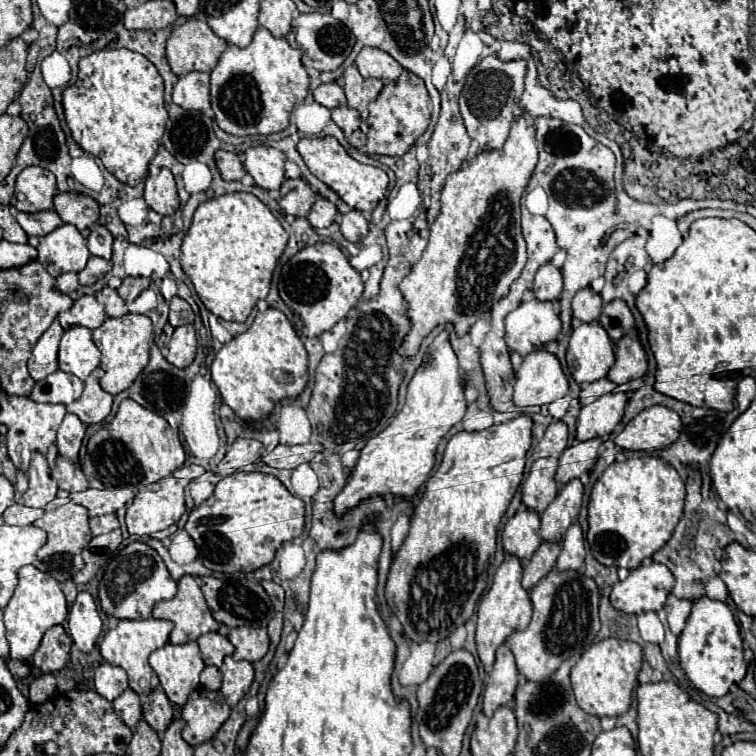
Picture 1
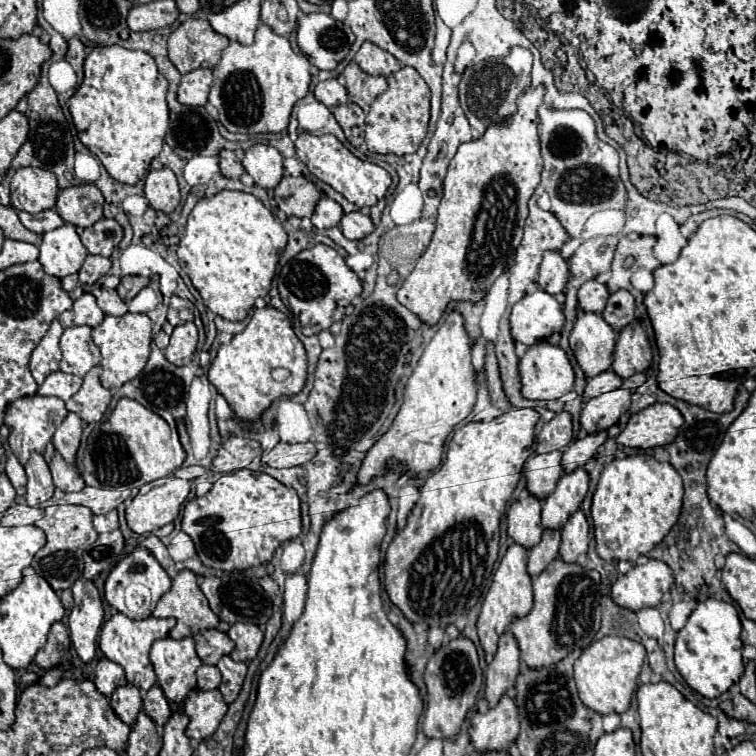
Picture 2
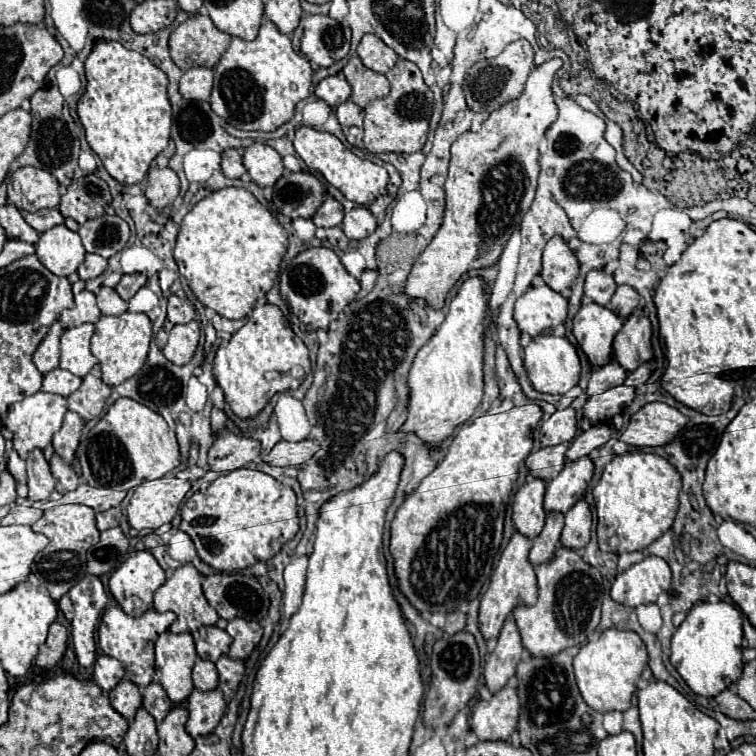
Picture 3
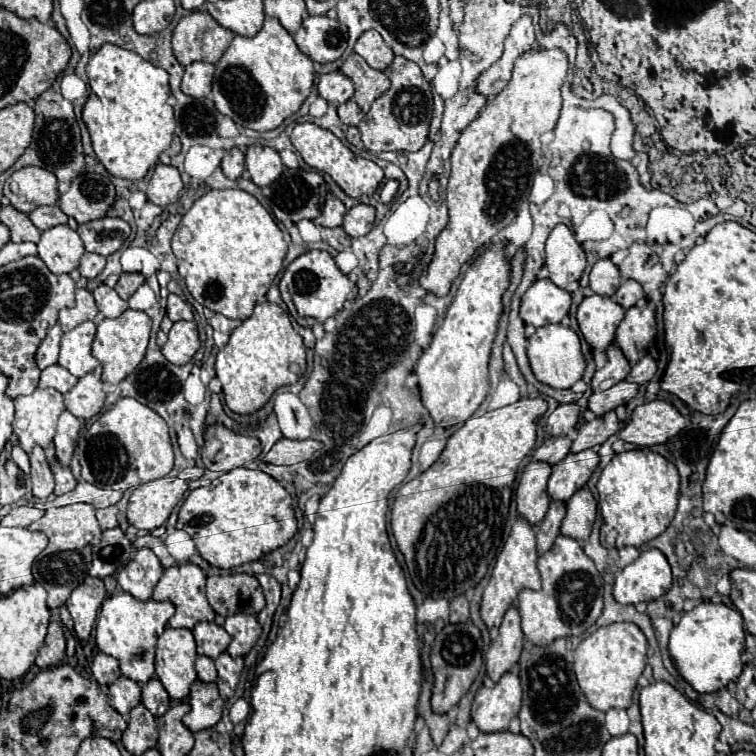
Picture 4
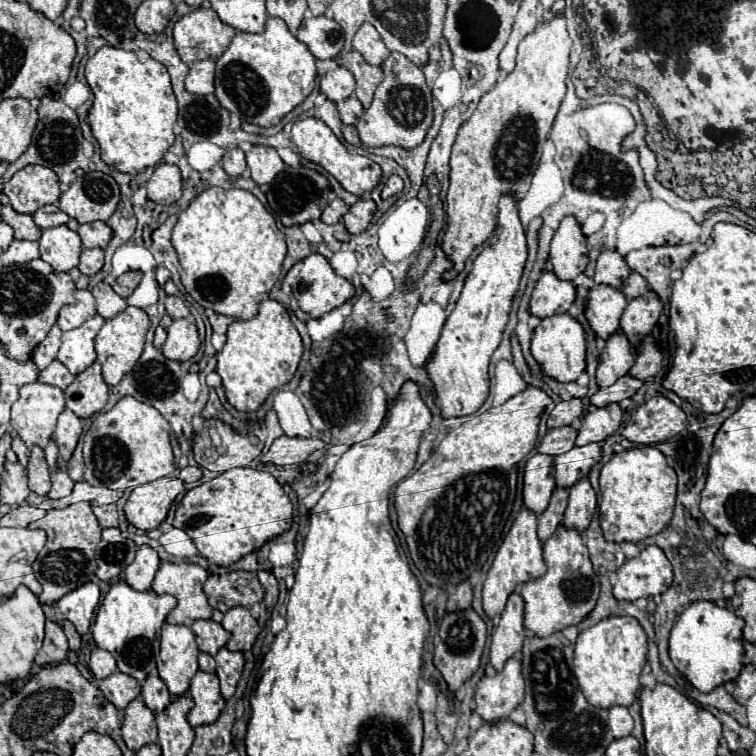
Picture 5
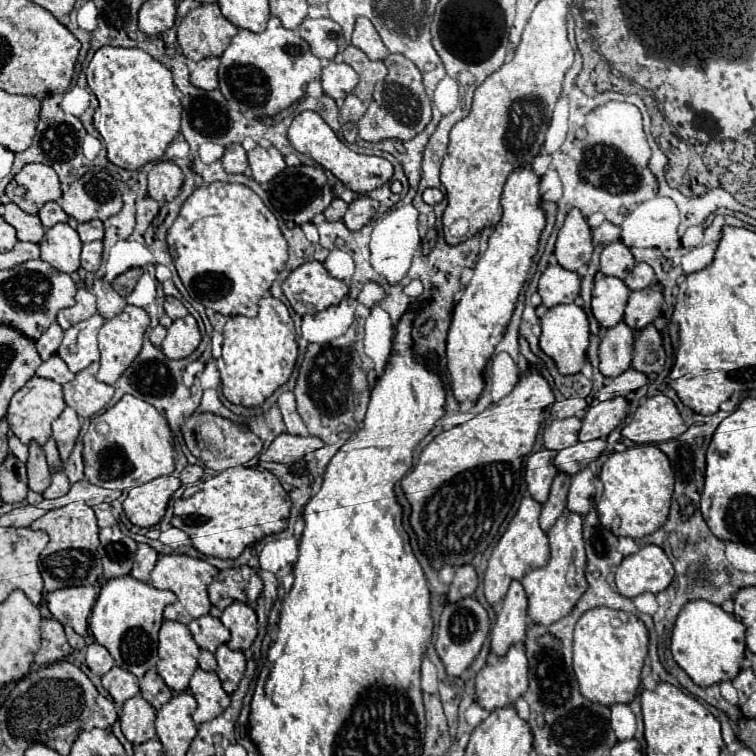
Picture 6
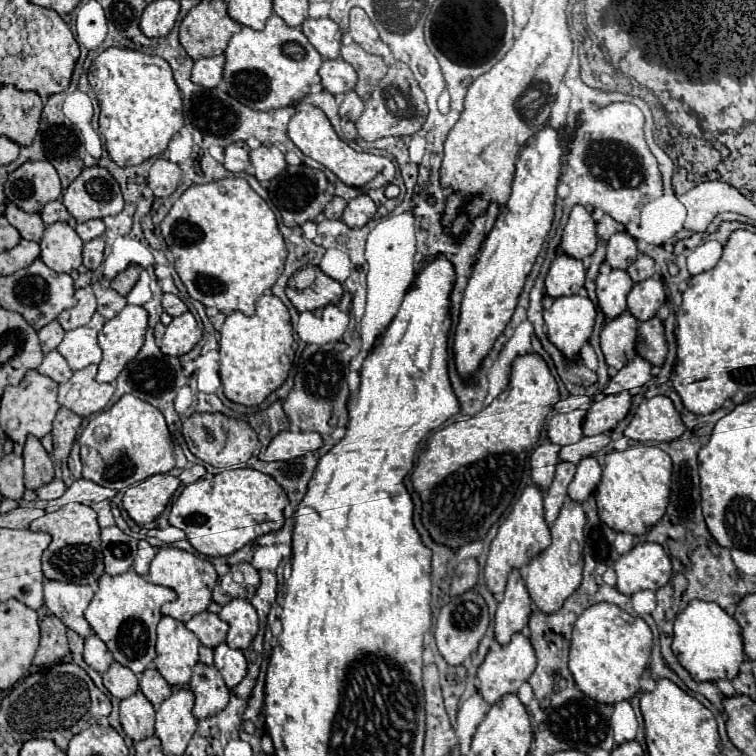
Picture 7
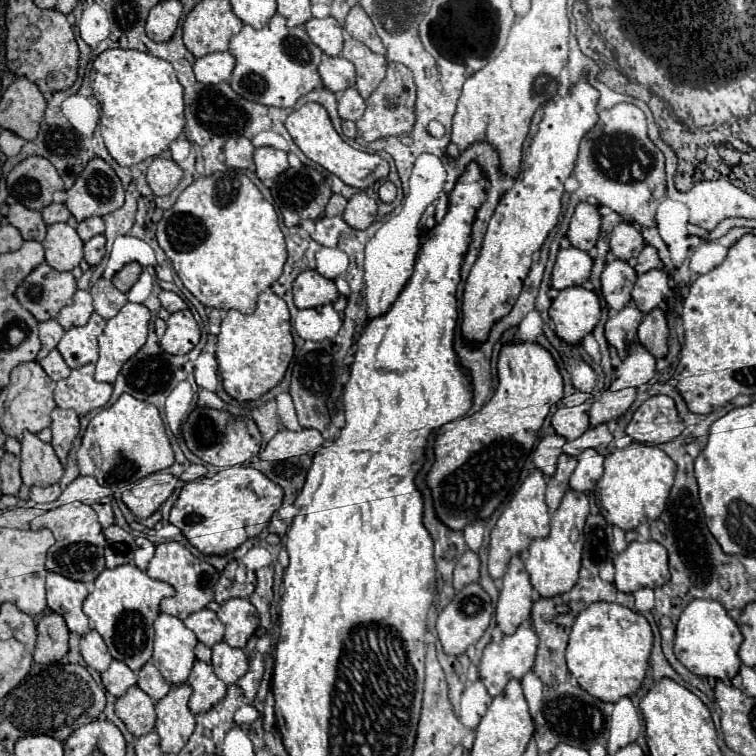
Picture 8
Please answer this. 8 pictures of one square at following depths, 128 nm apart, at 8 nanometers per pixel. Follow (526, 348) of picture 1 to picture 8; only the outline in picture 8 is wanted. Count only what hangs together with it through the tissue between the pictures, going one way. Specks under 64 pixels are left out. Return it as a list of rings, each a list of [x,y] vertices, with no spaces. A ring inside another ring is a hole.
[[[562,248],[558,252],[554,270],[552,270],[552,286],[556,290],[562,288],[570,288],[574,284],[584,284],[590,278],[590,270],[592,270],[592,258],[588,256],[588,252],[580,250],[580,248]]]

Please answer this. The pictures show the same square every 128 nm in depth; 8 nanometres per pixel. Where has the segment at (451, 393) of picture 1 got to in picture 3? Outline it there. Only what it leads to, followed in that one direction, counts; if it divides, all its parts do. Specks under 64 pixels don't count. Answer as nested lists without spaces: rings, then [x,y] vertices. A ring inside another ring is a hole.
[[[470,276],[450,302],[450,310],[438,332],[420,348],[410,368],[410,412],[402,424],[402,432],[414,432],[432,448],[438,448],[456,426],[464,424],[480,406],[484,380],[484,322],[488,316],[488,294],[482,276]]]

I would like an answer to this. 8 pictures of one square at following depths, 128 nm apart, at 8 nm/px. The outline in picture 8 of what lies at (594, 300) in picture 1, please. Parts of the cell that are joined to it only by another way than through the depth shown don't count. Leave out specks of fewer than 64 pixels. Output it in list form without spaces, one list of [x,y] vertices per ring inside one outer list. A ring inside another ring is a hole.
[[[620,222],[610,234],[610,250],[620,260],[636,258],[644,246],[646,246],[646,242],[644,242],[640,230],[636,230],[634,224],[630,224],[630,222]]]

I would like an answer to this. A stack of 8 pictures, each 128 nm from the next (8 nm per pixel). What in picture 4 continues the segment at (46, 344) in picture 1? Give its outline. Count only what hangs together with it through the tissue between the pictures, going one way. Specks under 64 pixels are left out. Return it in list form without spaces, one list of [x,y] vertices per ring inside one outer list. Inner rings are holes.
[[[56,324],[48,330],[46,338],[42,340],[42,344],[38,346],[36,352],[36,364],[40,370],[52,366],[58,362],[58,350],[60,350],[60,338],[62,338],[62,328]]]

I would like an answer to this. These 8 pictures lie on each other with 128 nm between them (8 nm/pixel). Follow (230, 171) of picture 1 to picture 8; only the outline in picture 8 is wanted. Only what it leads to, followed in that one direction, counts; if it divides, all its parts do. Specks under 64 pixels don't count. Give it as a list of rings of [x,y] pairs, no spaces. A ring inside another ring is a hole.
[[[244,136],[230,138],[224,146],[224,156],[226,156],[226,166],[228,168],[236,168],[236,170],[250,168],[252,162],[254,162],[252,154],[254,154],[254,146]]]

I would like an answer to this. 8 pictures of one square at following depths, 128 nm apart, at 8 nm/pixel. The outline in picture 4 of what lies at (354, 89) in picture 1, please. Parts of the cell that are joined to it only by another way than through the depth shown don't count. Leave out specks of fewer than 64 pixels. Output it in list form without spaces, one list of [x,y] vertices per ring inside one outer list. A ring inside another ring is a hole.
[[[350,54],[340,70],[354,82],[354,102],[362,112],[368,112],[370,104],[390,88],[390,80],[386,78],[386,74],[370,68],[360,54]]]

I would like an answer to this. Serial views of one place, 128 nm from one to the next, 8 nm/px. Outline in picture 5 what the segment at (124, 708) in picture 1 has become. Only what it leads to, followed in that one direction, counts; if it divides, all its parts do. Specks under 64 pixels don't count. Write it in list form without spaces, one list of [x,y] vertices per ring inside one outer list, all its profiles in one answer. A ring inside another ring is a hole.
[[[116,670],[114,674],[110,674],[108,678],[98,680],[98,688],[102,690],[102,694],[118,710],[124,710],[128,706],[128,702],[132,702],[134,698],[140,696],[140,684],[132,676],[126,676],[120,670]]]

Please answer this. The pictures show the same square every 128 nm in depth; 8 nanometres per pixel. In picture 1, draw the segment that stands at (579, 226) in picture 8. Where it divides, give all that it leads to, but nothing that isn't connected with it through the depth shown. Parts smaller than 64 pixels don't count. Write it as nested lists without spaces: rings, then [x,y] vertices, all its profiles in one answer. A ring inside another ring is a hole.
[[[544,264],[534,278],[532,292],[538,300],[556,300],[562,292],[562,272],[554,264]]]

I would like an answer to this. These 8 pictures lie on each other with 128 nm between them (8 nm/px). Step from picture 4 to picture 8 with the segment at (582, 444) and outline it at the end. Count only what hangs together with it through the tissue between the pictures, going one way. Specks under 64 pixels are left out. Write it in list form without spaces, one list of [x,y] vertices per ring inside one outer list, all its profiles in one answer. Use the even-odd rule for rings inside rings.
[[[624,388],[618,392],[606,390],[590,408],[590,424],[598,426],[610,420],[620,418],[636,400],[636,390],[634,388]]]

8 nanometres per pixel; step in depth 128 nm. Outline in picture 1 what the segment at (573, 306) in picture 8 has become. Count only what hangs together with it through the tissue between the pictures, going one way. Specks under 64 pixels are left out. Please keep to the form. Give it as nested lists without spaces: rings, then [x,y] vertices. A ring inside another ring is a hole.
[[[536,350],[524,356],[524,362],[516,372],[516,406],[550,404],[566,394],[568,378],[554,354],[550,354],[548,350]]]

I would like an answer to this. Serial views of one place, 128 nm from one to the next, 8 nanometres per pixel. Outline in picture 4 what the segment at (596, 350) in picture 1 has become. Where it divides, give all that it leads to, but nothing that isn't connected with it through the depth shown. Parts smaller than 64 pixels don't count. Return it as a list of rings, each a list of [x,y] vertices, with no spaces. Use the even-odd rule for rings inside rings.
[[[586,296],[578,306],[578,324],[586,342],[596,350],[606,350],[624,316],[624,308],[608,296]]]

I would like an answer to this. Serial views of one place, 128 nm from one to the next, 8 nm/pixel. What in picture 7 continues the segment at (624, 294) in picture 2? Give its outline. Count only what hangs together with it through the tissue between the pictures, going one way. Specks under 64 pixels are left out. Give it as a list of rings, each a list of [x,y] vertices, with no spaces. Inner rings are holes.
[[[640,252],[638,258],[628,266],[628,274],[632,276],[634,282],[642,282],[646,278],[656,276],[656,264],[654,264],[654,260],[650,256]]]

